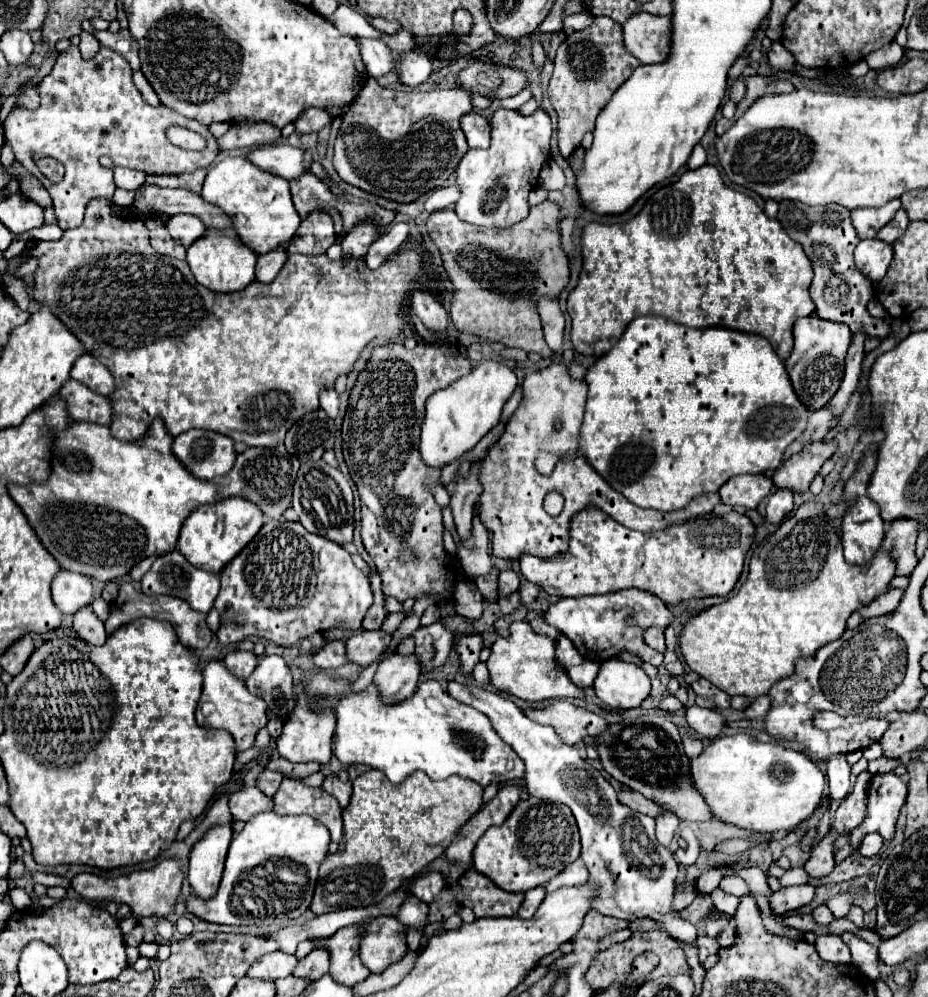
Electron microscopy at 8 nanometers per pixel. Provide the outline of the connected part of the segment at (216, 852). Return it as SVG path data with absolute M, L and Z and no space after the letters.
M213 826L193 846L189 856L187 878L195 896L213 898L217 894L231 836L231 826Z

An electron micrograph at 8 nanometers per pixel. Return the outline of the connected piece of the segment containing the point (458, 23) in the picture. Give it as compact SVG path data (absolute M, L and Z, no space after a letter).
M465 8L455 10L455 14L453 14L453 34L457 38L469 36L471 26L473 26L473 16L469 14L469 10L465 10Z

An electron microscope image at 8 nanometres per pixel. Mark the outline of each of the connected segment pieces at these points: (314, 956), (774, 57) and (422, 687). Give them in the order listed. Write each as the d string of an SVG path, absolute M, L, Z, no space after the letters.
M315 948L303 960L299 960L293 974L301 976L301 978L317 980L327 972L329 972L329 952L323 950L323 948Z
M773 42L773 48L769 52L769 66L775 70L793 70L795 58L785 50L781 42Z
M305 670L301 684L307 694L321 694L335 702L337 728L333 744L335 756L343 764L367 764L381 770L393 784L401 784L415 770L423 770L433 780L459 774L481 786L523 778L523 760L509 744L503 744L489 718L451 698L433 678L421 682L413 696L395 704L383 702L375 684L369 684L363 692L353 692L353 682L333 678L321 670Z

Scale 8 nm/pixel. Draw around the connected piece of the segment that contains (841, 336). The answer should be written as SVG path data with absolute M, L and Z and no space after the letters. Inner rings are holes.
M817 314L799 318L795 322L793 326L795 344L791 356L785 360L785 368L789 372L797 396L801 396L803 404L807 404L809 410L823 408L839 390L845 372L845 354L849 348L849 336L851 330L847 324L821 320Z

